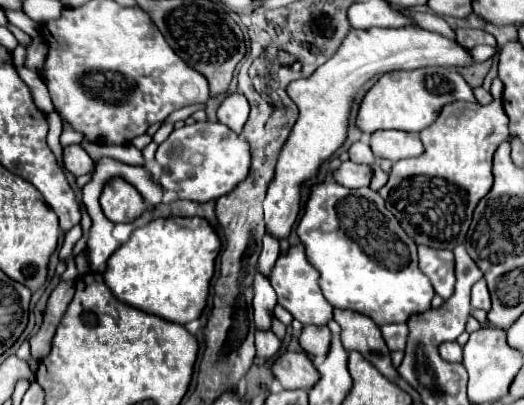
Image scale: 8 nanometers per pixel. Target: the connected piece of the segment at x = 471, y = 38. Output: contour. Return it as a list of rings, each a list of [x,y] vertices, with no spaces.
[[[457,28],[455,34],[457,34],[457,42],[459,42],[461,46],[467,46],[469,50],[471,50],[473,46],[477,46],[477,44],[497,46],[495,38],[493,38],[489,32],[469,32],[469,30],[465,30],[465,28]]]

